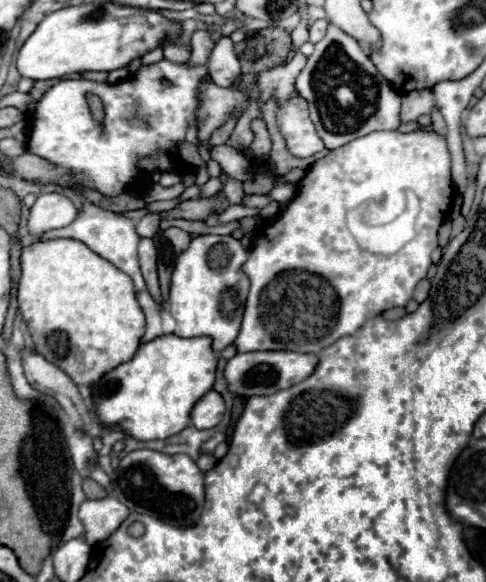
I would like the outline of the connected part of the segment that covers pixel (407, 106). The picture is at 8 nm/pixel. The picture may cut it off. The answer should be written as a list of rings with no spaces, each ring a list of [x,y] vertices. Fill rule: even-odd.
[[[412,90],[402,94],[402,122],[418,120],[422,114],[430,114],[434,108],[434,94],[432,90]]]

